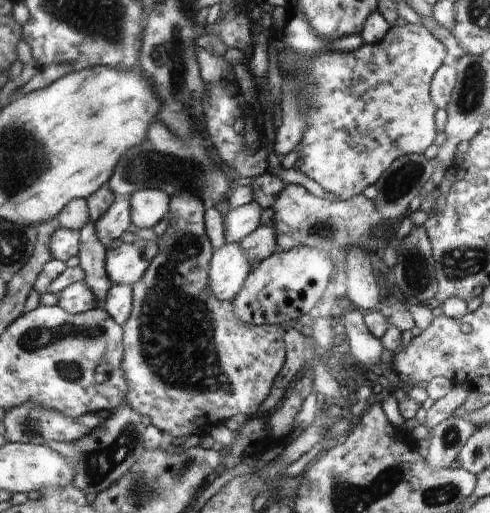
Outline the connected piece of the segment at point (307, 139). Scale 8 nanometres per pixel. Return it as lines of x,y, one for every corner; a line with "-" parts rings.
391,25
386,36
376,44
363,44
352,52
344,53
324,47
312,60
310,76
314,80
314,88
310,90
310,98
314,110
306,112
308,128
297,145
295,168
320,184
329,197
342,201
362,195
362,191
374,184
394,160
408,152
418,152
420,155
432,144
432,140
436,140
436,108
430,100
430,80
434,80
435,73
442,65
451,61
444,43
424,25

